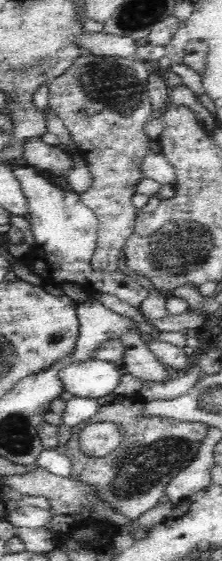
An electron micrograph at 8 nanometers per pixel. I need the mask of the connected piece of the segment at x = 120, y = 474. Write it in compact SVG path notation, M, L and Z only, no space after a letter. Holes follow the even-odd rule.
M139 392L129 395L115 404L100 406L89 421L70 426L71 438L64 446L70 460L69 478L95 491L99 501L115 508L130 520L159 505L173 478L191 464L206 433L206 425L200 422L183 422L165 416L145 413L146 400ZM93 422L114 422L122 427L123 438L113 452L93 458L77 448L80 427Z

